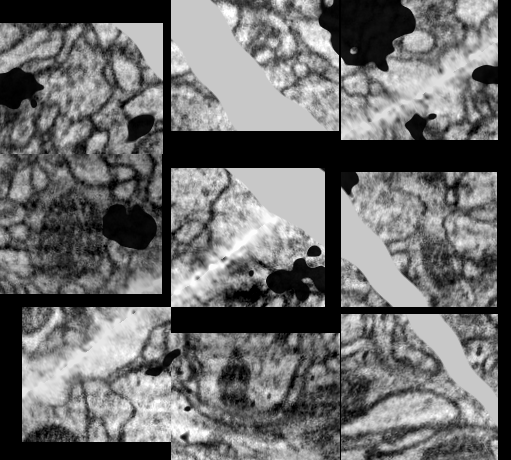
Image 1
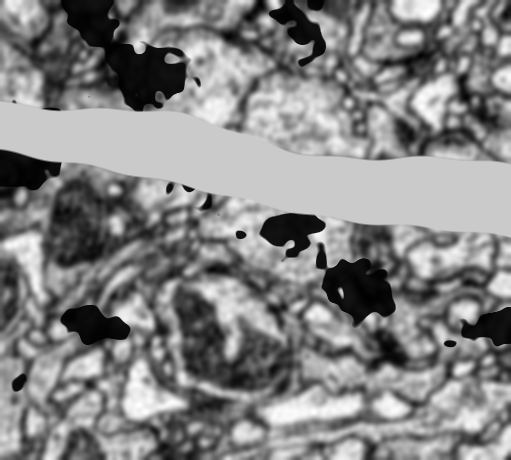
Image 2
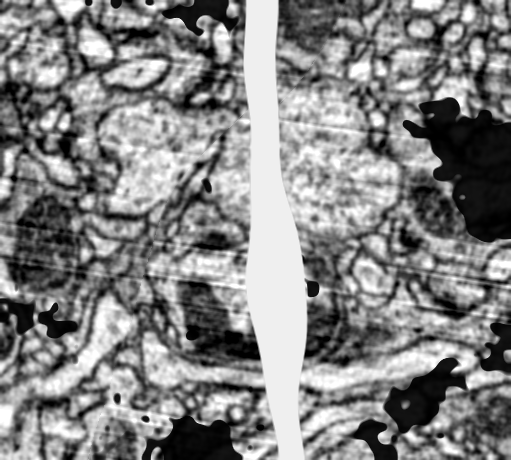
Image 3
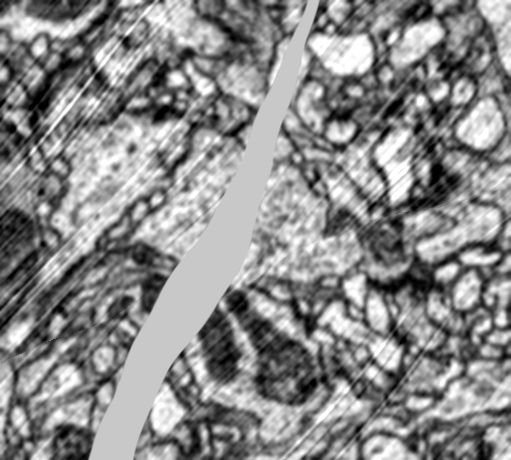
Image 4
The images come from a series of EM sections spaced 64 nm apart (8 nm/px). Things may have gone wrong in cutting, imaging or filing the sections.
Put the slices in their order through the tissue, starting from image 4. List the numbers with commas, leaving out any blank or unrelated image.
4, 2, 3, 1

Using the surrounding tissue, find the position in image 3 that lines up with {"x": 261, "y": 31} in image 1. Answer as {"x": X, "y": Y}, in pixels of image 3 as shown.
{"x": 197, "y": 74}

